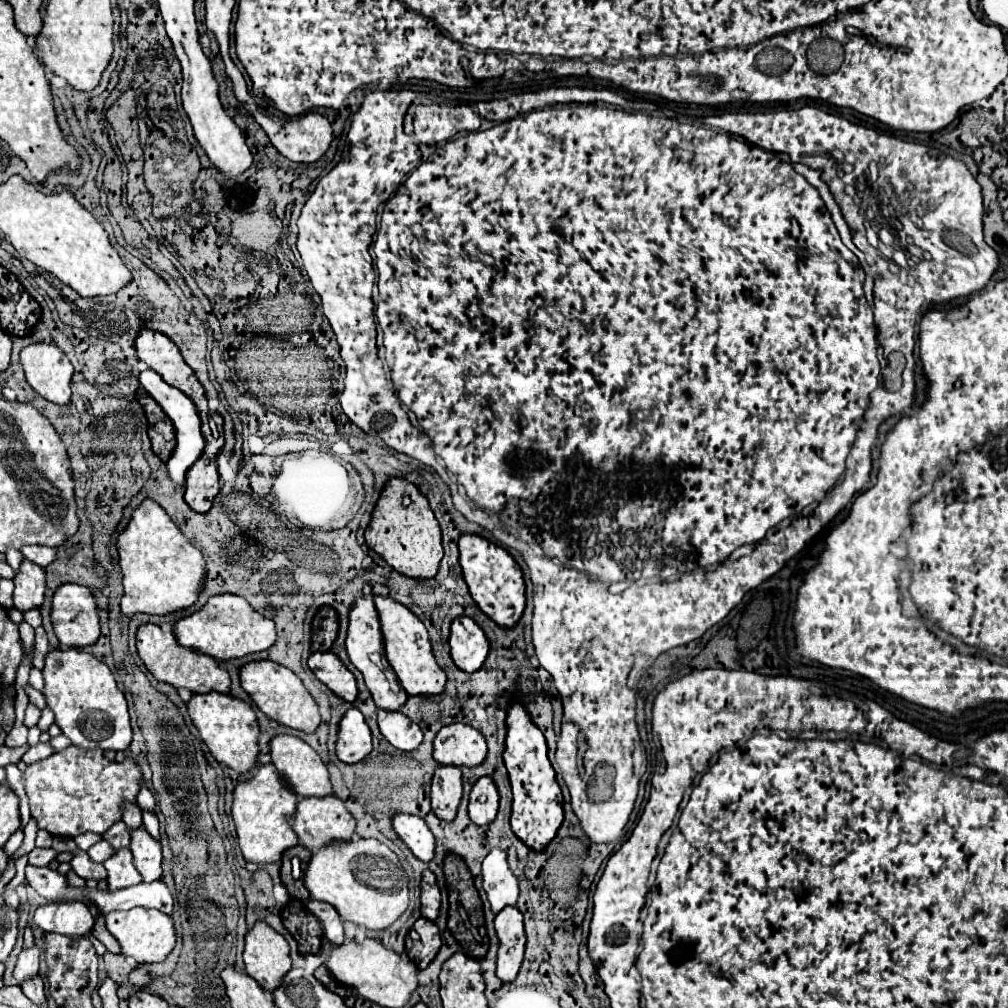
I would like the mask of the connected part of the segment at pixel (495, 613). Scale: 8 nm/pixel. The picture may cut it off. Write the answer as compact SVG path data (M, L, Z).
M463 534L459 538L459 564L475 604L499 626L515 626L525 608L525 582L523 572L513 556L483 536Z

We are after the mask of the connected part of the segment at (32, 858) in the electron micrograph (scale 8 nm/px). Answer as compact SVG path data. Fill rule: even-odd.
M33 848L29 852L29 864L31 866L49 866L51 860L55 860L57 852L53 848Z

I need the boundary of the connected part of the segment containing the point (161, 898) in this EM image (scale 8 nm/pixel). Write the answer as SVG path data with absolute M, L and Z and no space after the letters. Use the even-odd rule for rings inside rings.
M163 880L157 882L141 882L133 888L123 888L123 892L101 892L97 888L89 888L87 890L93 904L97 904L97 908L101 908L103 914L111 912L111 910L131 910L135 906L141 908L153 908L165 914L173 912L173 896L167 888L167 884Z

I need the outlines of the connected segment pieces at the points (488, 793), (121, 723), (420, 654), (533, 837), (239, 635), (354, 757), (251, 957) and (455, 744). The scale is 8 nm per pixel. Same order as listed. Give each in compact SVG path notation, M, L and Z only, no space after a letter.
M483 776L475 782L469 798L469 816L477 826L491 824L497 816L499 792L495 782L489 776Z
M51 650L45 658L43 678L43 696L55 714L55 724L75 746L115 752L129 748L133 732L129 726L127 700L117 688L117 682L107 664L83 650Z
M375 596L375 606L381 618L381 632L385 640L385 654L395 670L401 686L409 696L435 696L445 690L447 676L439 668L433 650L431 640L425 624L403 604L397 604L395 600L385 600L383 596Z
M513 702L507 714L507 740L505 740L505 766L513 788L513 812L511 830L515 836L527 844L531 850L545 850L549 842L557 836L563 822L563 794L555 780L555 770L547 758L547 744L543 732L531 722L527 710Z
M219 594L209 598L203 610L179 620L175 624L175 636L177 642L185 648L191 648L199 654L213 656L221 662L233 660L233 658L243 658L247 654L263 652L271 648L277 640L275 624L273 620L265 618L263 614L255 612L247 600L235 594Z
M357 708L347 710L339 724L339 740L337 740L337 756L347 764L361 762L373 750L371 730L365 724L363 714Z
M257 922L253 926L253 930L247 932L247 938L245 938L245 952L243 952L243 958L245 958L245 972L255 978L259 982L261 988L273 992L281 986L285 974L291 970L291 958L289 958L289 944L287 940L275 932L269 924L265 922Z
M463 722L443 726L433 746L433 756L443 766L479 766L487 756L485 736Z

